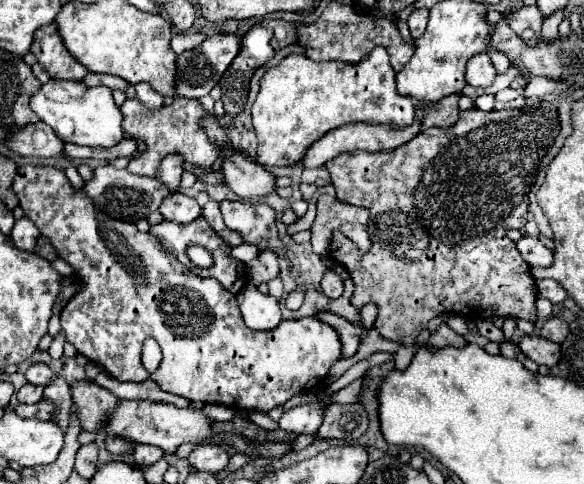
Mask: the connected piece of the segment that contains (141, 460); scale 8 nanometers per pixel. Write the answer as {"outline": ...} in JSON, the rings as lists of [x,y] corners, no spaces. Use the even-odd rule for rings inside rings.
{"outline":[[[138,444],[134,448],[134,462],[136,462],[138,468],[144,468],[144,466],[150,466],[150,464],[158,462],[162,456],[164,456],[164,452],[160,452],[160,448],[156,448],[156,446]]]}

